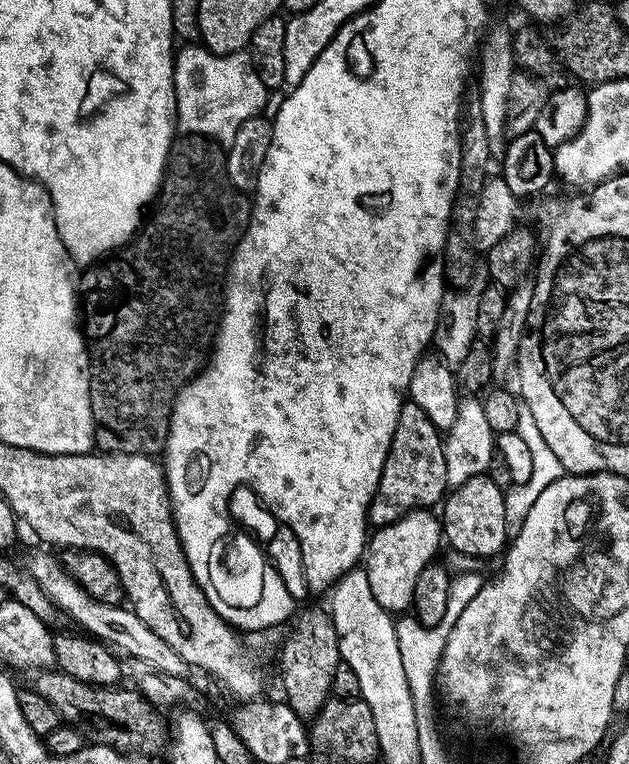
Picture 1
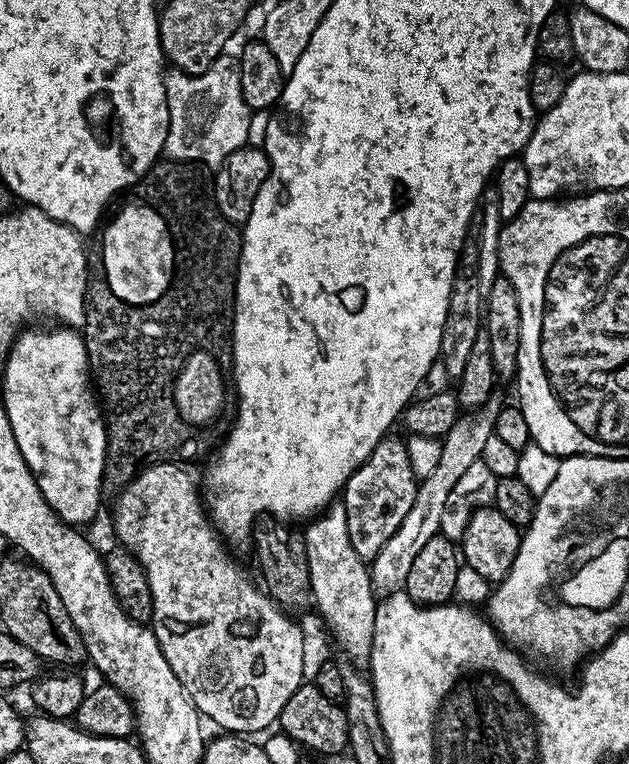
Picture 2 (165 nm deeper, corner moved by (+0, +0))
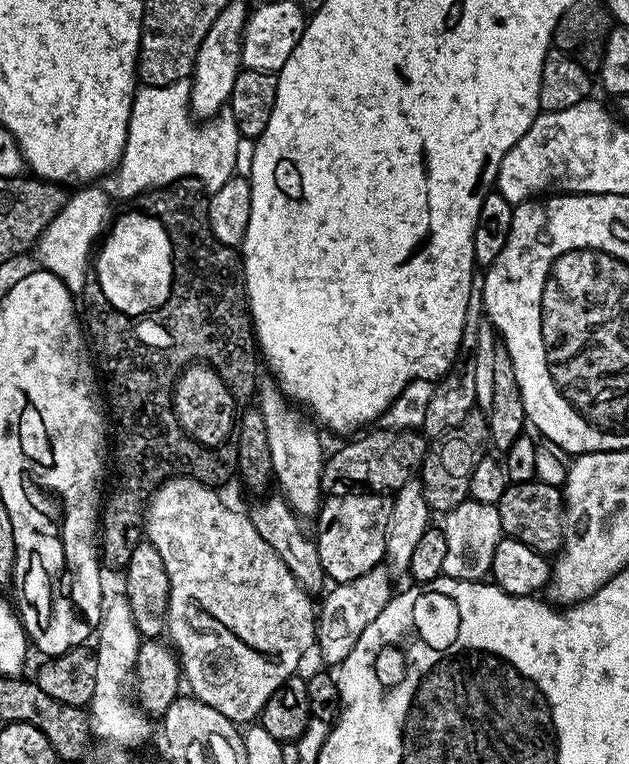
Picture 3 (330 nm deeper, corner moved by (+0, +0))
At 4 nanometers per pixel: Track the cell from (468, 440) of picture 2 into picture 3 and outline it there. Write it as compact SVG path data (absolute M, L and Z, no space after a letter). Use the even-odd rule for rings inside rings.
M381 566L362 574L362 578L354 578L354 582L336 584L333 592L323 597L324 605L319 605L316 621L315 647L320 647L320 656L328 666L338 666L354 650L358 638L362 638L362 630L382 614L382 610L393 599L392 580L387 567Z

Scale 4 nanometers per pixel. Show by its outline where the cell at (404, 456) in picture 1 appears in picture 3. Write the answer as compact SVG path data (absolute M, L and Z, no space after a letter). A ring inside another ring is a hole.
M348 490L345 496L329 495L320 505L315 517L314 539L322 570L329 581L336 584L354 582L370 570L381 567L386 556L388 523L392 514L392 500L387 495L371 490Z

